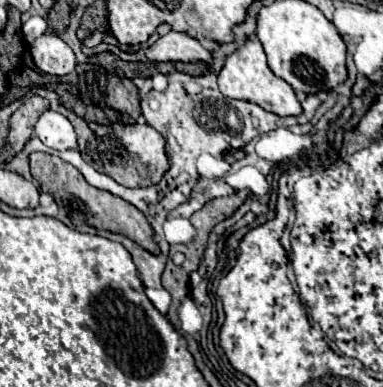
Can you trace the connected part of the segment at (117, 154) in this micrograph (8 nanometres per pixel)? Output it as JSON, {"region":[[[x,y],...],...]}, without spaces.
{"region":[[[38,86],[31,88],[25,96],[43,95],[51,101],[51,109],[65,115],[71,125],[77,131],[79,137],[79,147],[81,147],[81,157],[99,173],[109,175],[111,179],[115,179],[119,185],[123,187],[149,187],[159,183],[159,179],[167,173],[169,169],[169,159],[167,159],[167,151],[165,151],[165,139],[149,125],[97,125],[97,123],[87,123],[85,119],[81,119],[79,115],[75,115],[73,111],[65,109],[61,105],[61,99],[57,93],[49,91],[49,89]]]}

